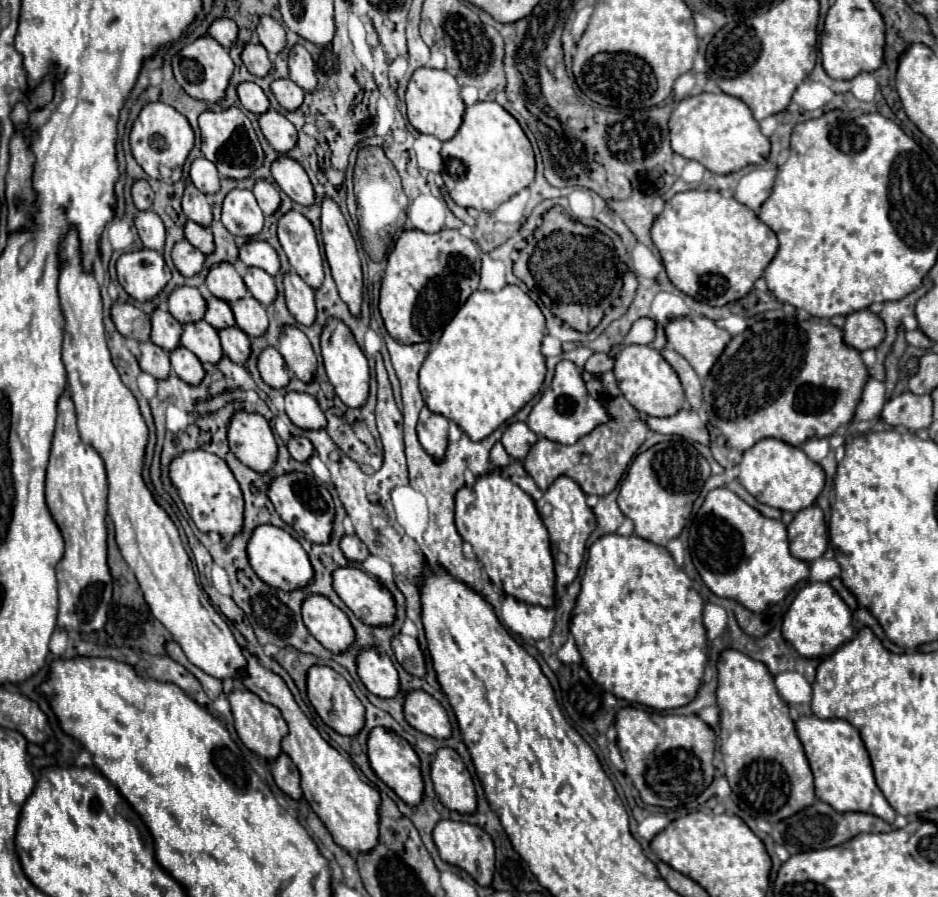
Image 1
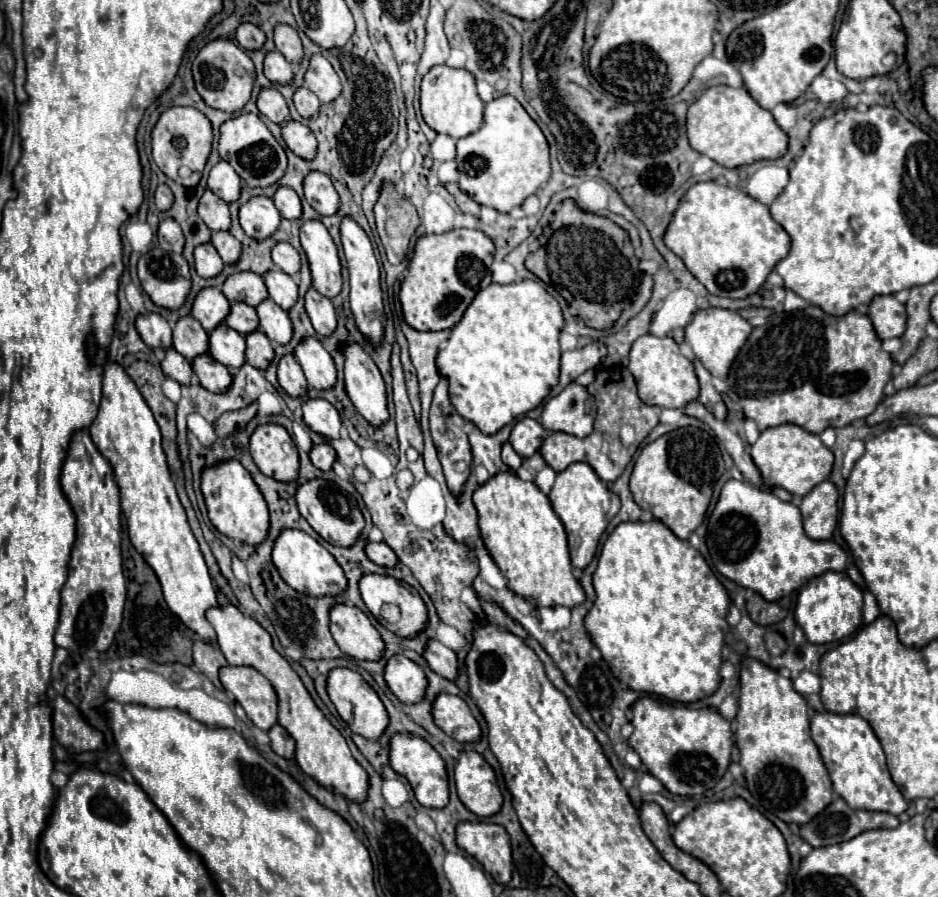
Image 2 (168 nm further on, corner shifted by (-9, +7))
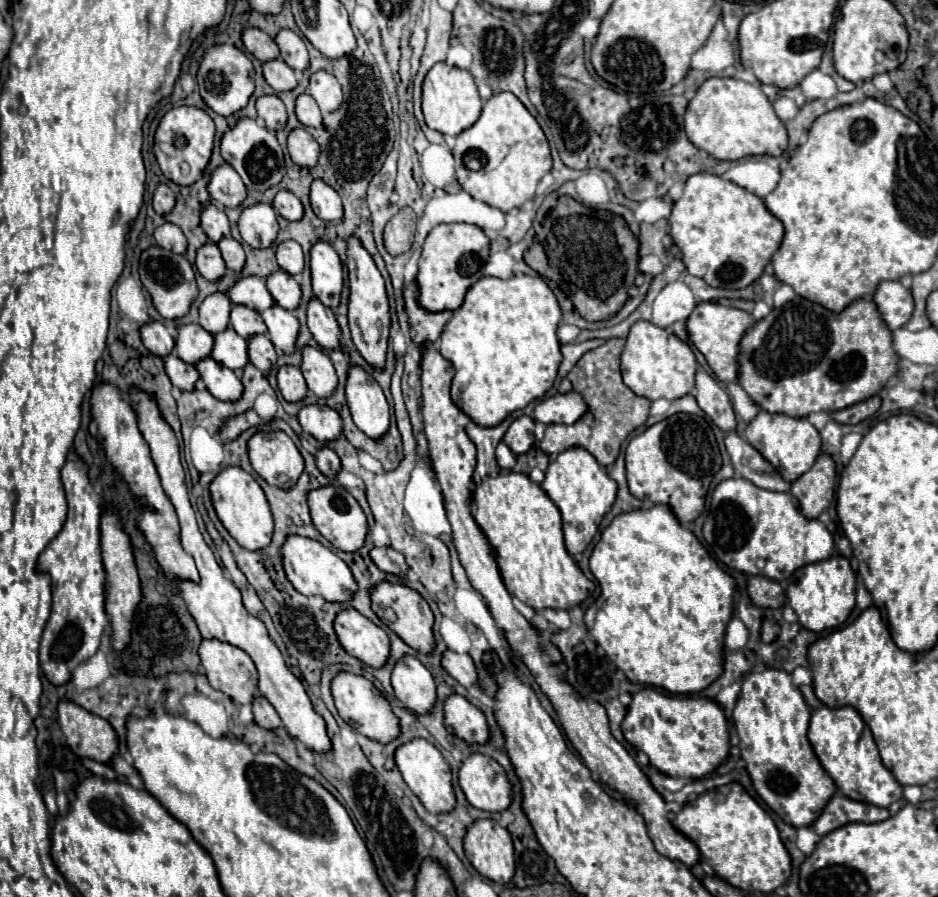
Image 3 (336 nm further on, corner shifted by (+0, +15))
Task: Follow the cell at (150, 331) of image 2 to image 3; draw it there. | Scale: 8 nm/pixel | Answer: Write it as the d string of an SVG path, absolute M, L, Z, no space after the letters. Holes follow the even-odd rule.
M150 322L142 326L142 342L154 356L168 356L174 350L174 338L160 322Z

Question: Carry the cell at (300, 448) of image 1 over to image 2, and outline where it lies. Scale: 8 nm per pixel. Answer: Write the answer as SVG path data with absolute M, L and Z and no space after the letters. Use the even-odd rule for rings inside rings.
M315 444L311 448L311 452L309 452L309 458L315 464L315 468L319 468L319 470L331 470L337 454L335 454L335 450L329 444Z

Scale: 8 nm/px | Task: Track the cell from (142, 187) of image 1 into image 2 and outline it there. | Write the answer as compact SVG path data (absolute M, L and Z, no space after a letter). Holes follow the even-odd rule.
M159 184L157 190L155 190L155 206L161 212L165 212L167 208L171 208L171 204L173 204L173 194L171 194L169 186L167 184Z

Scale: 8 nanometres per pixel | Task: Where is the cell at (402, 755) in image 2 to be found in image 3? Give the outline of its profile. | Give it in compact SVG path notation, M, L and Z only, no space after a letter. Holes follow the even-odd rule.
M416 738L396 750L396 764L404 776L404 782L412 788L412 792L420 798L424 808L432 814L452 812L456 806L456 796L452 788L452 772L446 764L442 752L424 738Z

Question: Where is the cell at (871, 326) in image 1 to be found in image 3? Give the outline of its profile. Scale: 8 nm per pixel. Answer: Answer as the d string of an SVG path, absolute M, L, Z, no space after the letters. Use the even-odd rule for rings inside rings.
M898 280L882 282L874 294L874 302L890 330L902 328L914 312L912 292L904 288Z

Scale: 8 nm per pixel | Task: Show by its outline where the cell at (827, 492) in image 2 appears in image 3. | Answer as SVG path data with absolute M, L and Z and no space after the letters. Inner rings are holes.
M820 454L814 466L792 482L792 494L798 498L806 518L818 518L830 506L836 486L836 464L830 454Z

